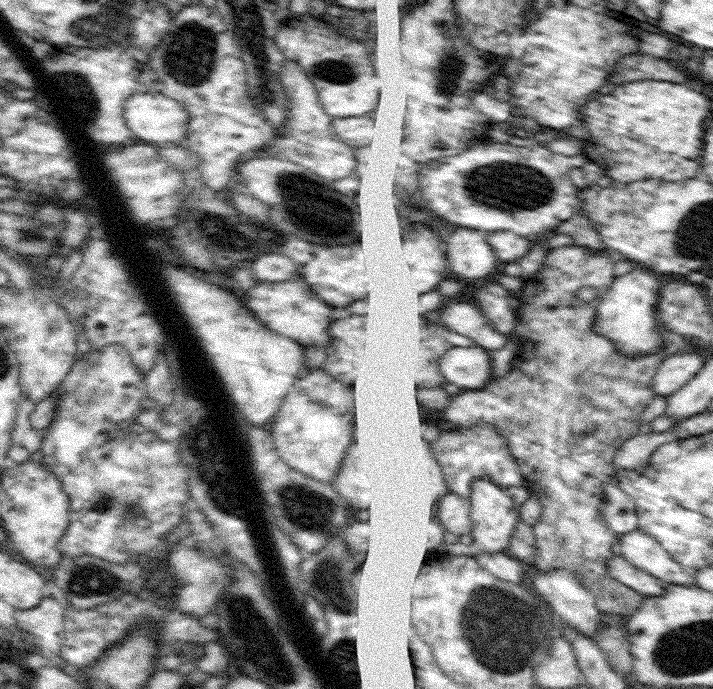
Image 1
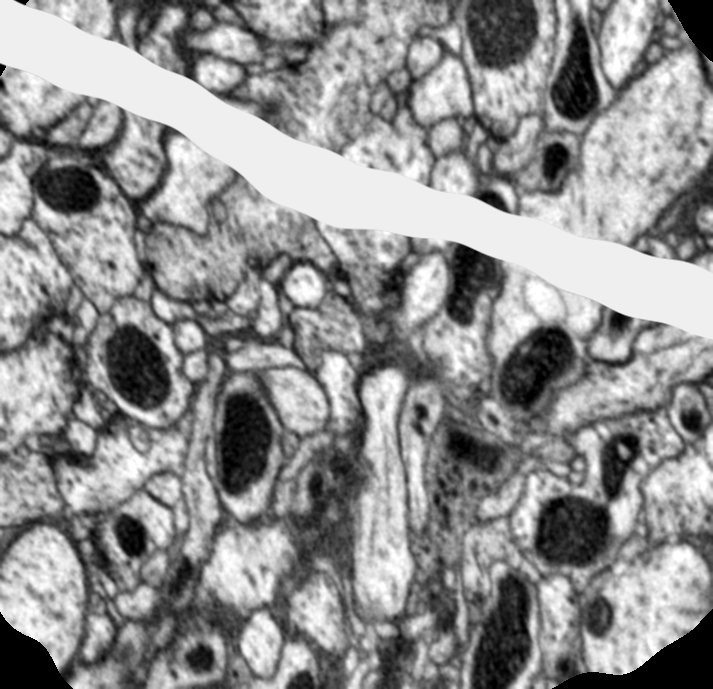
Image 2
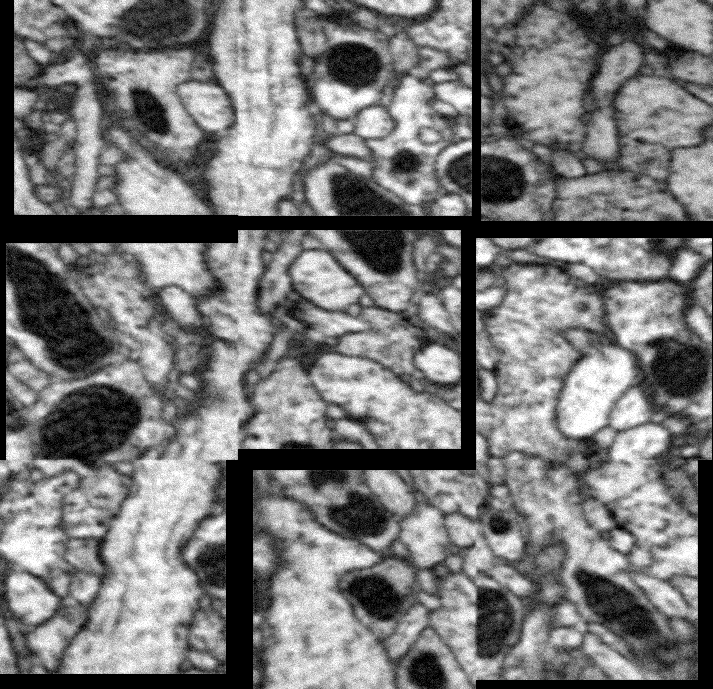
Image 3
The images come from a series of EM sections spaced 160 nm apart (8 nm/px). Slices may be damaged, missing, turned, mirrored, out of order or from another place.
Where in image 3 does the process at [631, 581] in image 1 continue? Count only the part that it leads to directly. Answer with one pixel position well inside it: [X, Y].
[670, 601]

